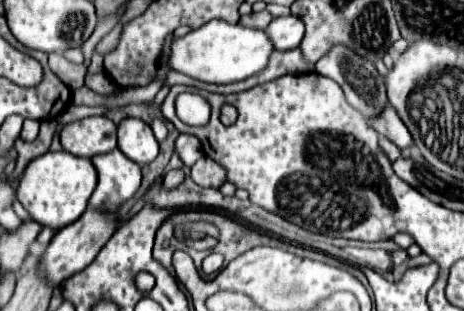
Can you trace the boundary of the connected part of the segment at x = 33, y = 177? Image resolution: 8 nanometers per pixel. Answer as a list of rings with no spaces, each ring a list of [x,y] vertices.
[[[64,150],[60,152],[46,152],[34,158],[20,180],[16,190],[20,204],[30,212],[32,220],[48,226],[52,230],[60,230],[72,224],[88,206],[88,198],[96,188],[96,170],[90,158],[78,158]]]

